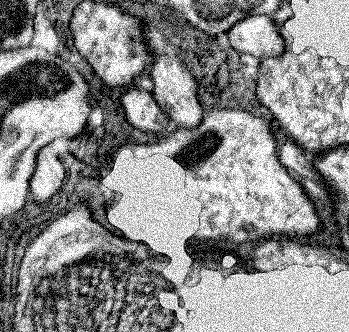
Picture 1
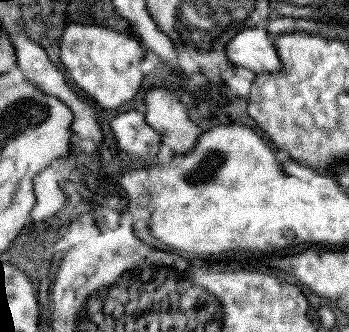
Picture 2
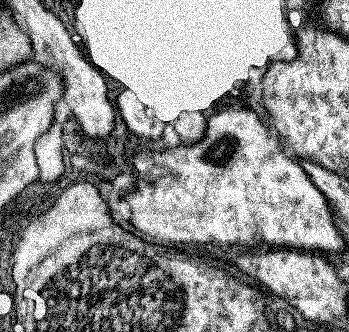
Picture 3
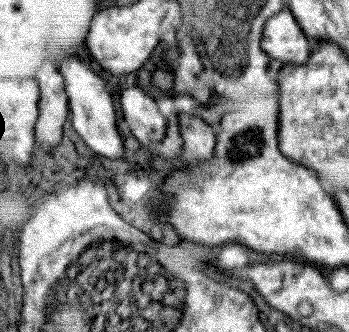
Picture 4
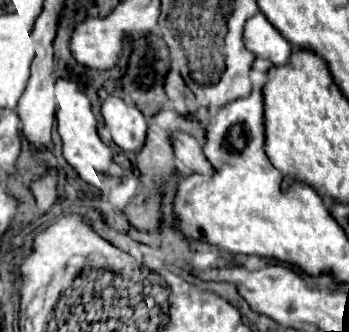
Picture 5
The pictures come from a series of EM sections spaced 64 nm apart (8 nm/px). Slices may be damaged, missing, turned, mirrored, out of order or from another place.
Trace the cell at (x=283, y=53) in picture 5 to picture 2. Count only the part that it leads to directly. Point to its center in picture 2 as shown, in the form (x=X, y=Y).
(x=253, y=49)

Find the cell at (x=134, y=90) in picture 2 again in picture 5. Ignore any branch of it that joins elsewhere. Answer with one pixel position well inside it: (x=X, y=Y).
(x=96, y=44)

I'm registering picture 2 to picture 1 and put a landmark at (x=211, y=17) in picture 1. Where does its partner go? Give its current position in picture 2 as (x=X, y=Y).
(x=197, y=34)

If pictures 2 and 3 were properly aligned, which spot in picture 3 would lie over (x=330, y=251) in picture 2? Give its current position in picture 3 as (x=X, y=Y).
(x=294, y=250)

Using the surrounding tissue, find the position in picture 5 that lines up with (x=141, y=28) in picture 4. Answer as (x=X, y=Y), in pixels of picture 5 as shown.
(x=117, y=33)

